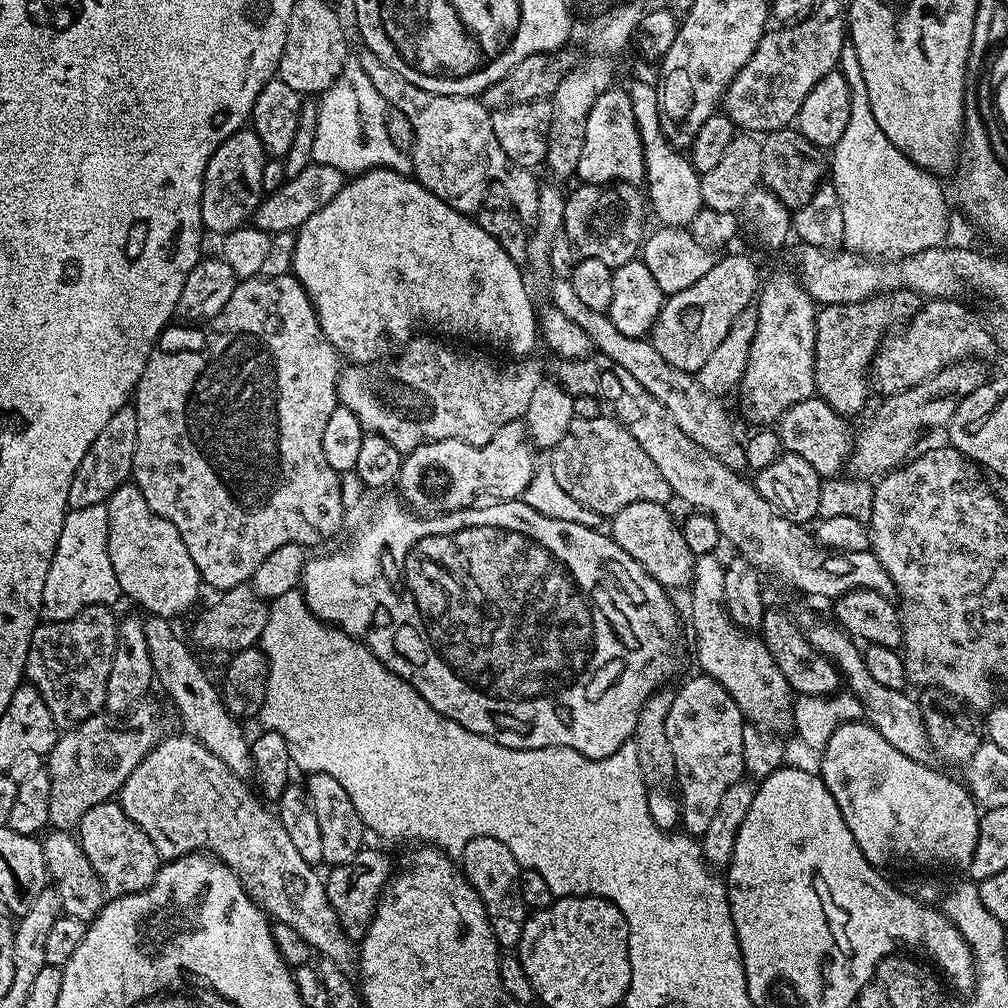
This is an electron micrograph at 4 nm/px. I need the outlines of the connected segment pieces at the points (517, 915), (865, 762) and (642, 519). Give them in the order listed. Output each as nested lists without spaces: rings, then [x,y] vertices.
[[[470,838],[470,842],[466,842],[466,846],[460,852],[458,864],[470,886],[474,886],[476,893],[484,900],[486,918],[490,918],[496,943],[504,950],[515,949],[520,943],[522,926],[528,921],[530,909],[522,902],[522,869],[514,854],[510,854],[510,850],[506,850],[506,846],[498,842],[498,838]]]
[[[851,720],[849,724],[838,726],[838,730],[834,730],[834,734],[830,734],[830,738],[819,756],[818,775],[824,779],[824,785],[830,790],[834,802],[838,802],[838,810],[842,810],[842,818],[846,818],[846,826],[850,826],[850,834],[854,834],[854,842],[858,842],[862,854],[866,854],[869,862],[881,870],[888,870],[891,864],[904,863],[908,863],[912,868],[940,868],[943,864],[949,864],[952,868],[967,869],[970,858],[974,858],[974,846],[977,845],[978,826],[982,812],[976,801],[973,800],[972,793],[963,783],[952,784],[950,777],[943,776],[938,769],[932,768],[933,766],[918,762],[914,758],[906,758],[906,754],[901,754],[897,748],[890,746],[890,742],[886,742],[886,738],[882,738],[882,734],[878,734],[878,730],[874,730],[873,725],[864,720]]]
[[[643,500],[642,502],[630,502],[622,510],[618,510],[611,517],[610,535],[630,558],[634,558],[659,582],[663,588],[675,590],[675,588],[687,589],[692,583],[692,571],[696,565],[696,556],[692,554],[690,546],[686,544],[686,538],[681,532],[681,525],[668,513],[669,509],[658,502]]]

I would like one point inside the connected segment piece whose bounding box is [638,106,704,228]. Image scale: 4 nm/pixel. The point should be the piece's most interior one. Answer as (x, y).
(674, 192)

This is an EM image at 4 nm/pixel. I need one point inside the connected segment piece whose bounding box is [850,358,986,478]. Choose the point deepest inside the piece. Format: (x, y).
(886, 442)

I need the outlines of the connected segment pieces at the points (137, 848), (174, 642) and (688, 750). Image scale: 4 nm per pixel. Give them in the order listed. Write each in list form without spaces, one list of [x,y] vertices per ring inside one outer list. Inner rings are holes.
[[[116,802],[99,804],[94,806],[94,810],[86,810],[86,814],[82,814],[78,839],[86,858],[90,858],[90,866],[94,866],[94,874],[98,874],[105,893],[112,898],[134,894],[149,888],[154,882],[162,863],[154,842],[150,842],[150,838],[146,838],[143,830],[121,810],[119,803]]]
[[[149,615],[144,620],[146,646],[150,646],[150,662],[154,666],[154,680],[164,687],[166,695],[172,699],[172,704],[180,714],[184,723],[183,731],[194,737],[214,758],[222,758],[233,774],[241,778],[253,775],[252,746],[249,737],[244,737],[241,721],[226,710],[221,689],[212,685],[210,677],[204,673],[204,668],[192,657],[190,649],[184,645],[184,640],[172,629],[173,621],[166,616]]]
[[[695,674],[680,689],[675,689],[670,714],[666,714],[666,738],[670,741],[670,750],[674,753],[674,766],[678,770],[680,799],[682,801],[682,828],[693,838],[703,836],[709,828],[714,813],[722,802],[722,794],[730,790],[736,780],[745,775],[742,758],[742,734],[746,727],[744,715],[738,710],[738,702],[726,694],[726,690],[714,678]]]

